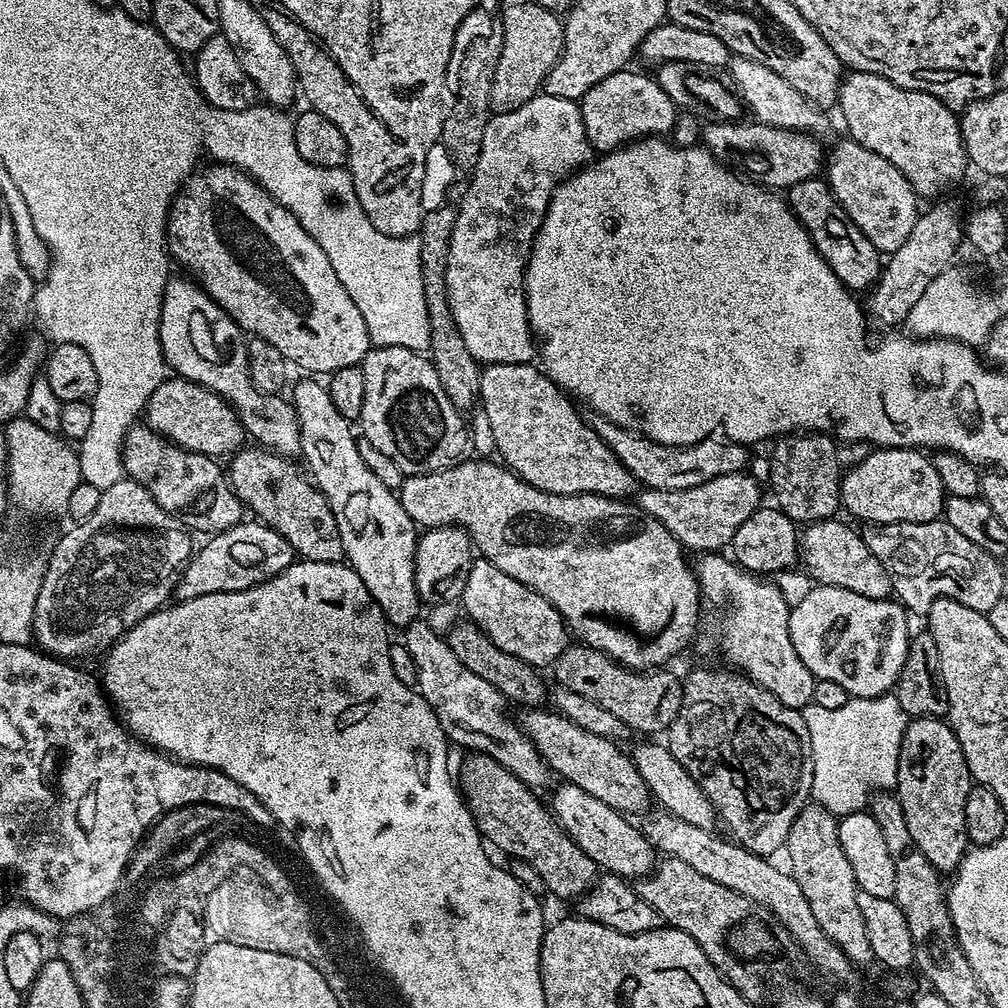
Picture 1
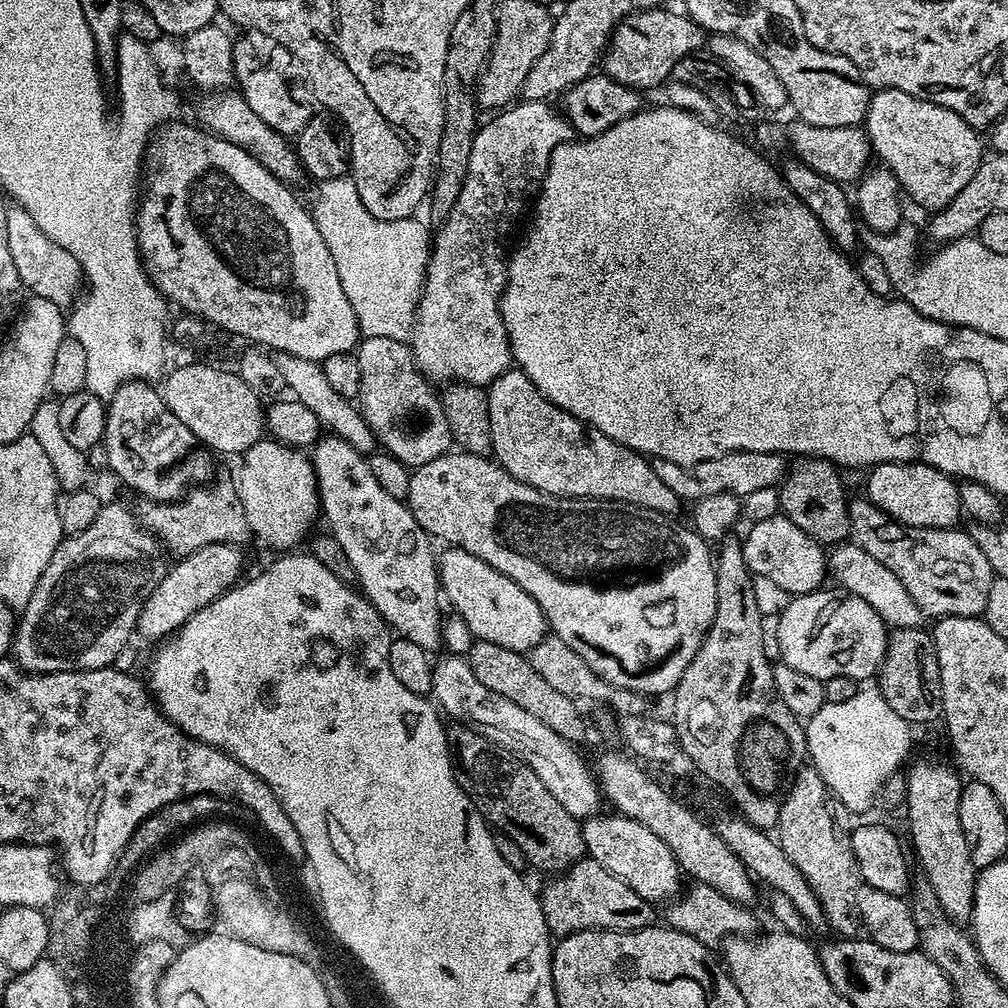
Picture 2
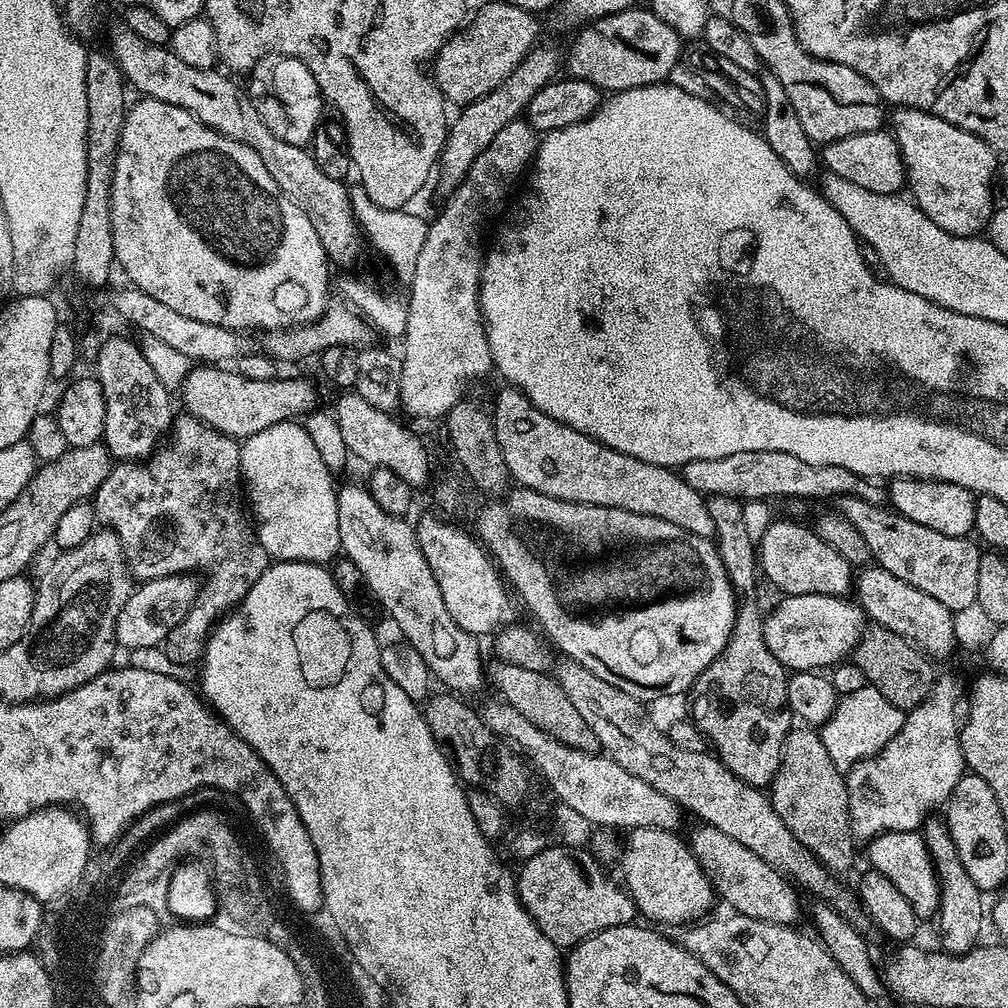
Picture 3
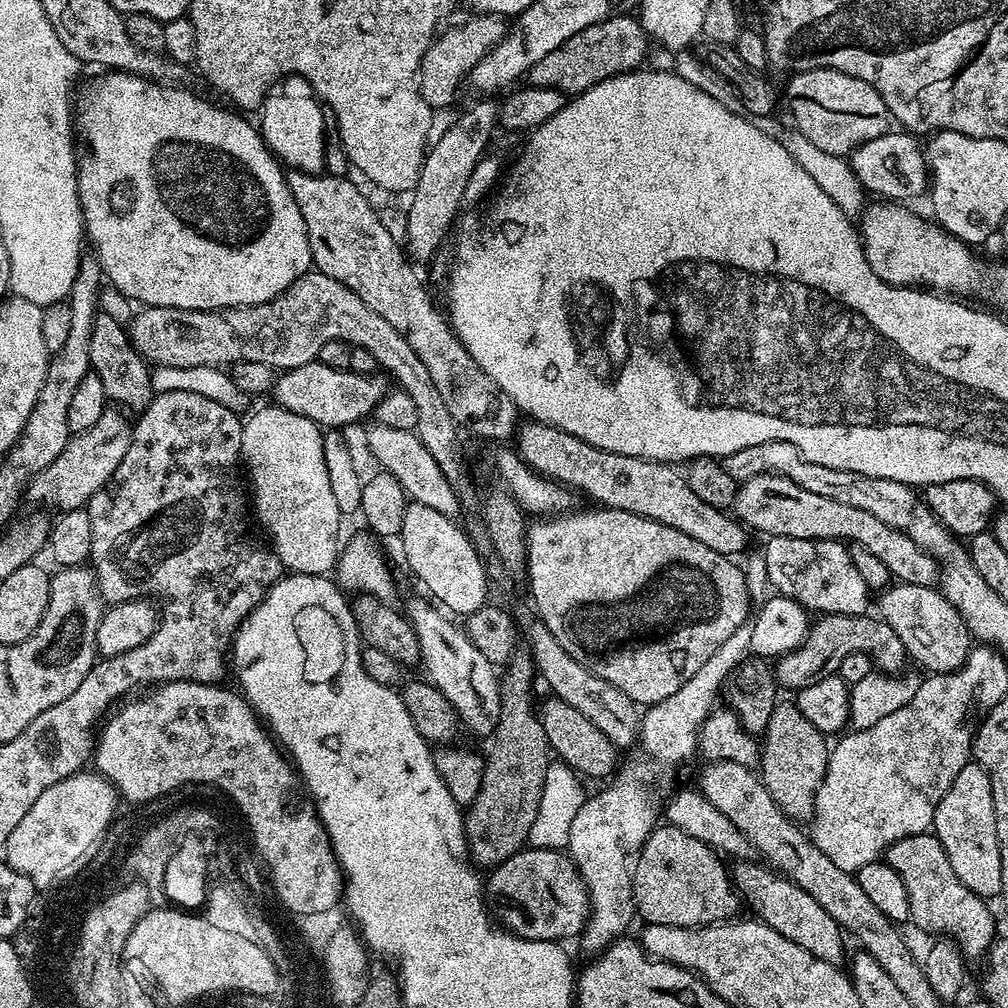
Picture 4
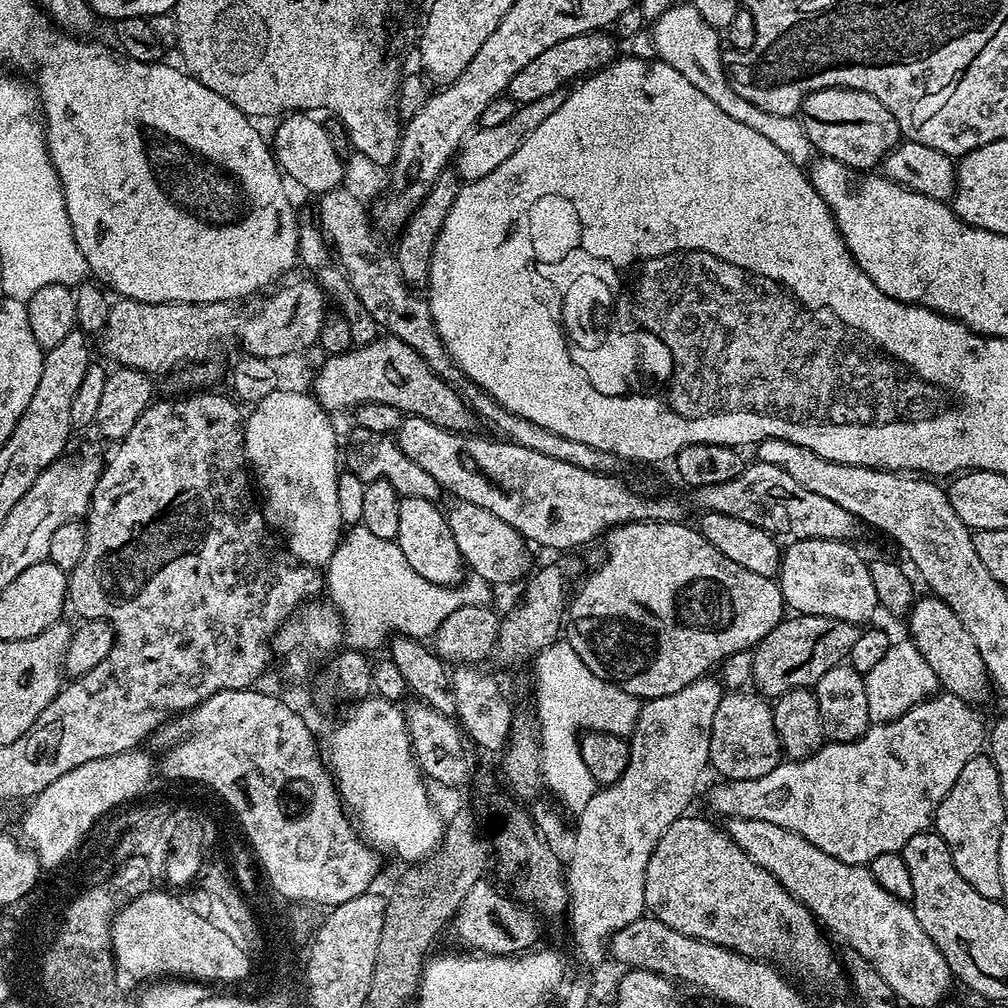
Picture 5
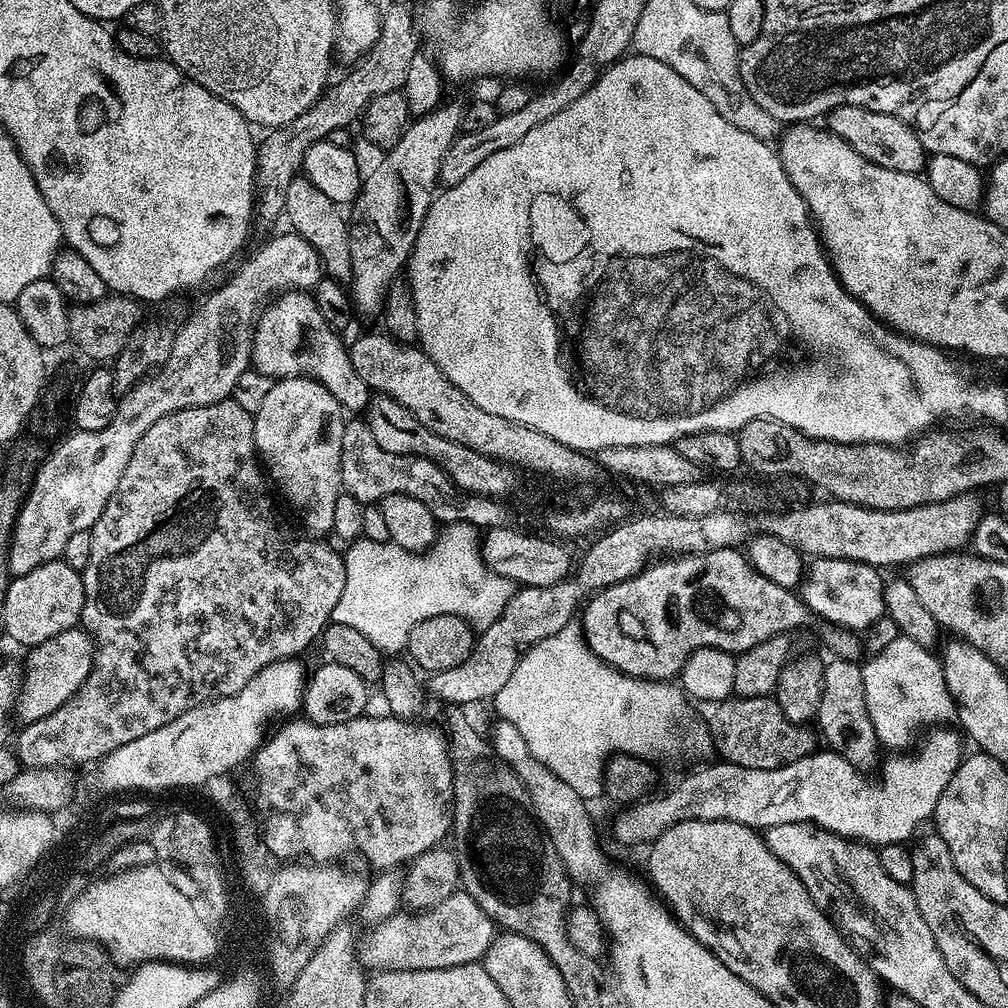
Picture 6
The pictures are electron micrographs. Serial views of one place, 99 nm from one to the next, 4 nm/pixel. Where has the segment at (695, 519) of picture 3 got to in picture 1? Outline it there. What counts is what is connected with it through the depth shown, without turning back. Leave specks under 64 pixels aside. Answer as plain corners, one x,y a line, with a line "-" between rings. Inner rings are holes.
535,363
483,365
480,370
478,400
490,422
499,459
521,480
525,480
539,492
553,492
563,496
589,492
595,496
628,498
632,491
637,491
638,481
634,474
630,474
630,470
622,466
614,450
610,450
610,446
602,442
595,429
584,422
568,393
558,387

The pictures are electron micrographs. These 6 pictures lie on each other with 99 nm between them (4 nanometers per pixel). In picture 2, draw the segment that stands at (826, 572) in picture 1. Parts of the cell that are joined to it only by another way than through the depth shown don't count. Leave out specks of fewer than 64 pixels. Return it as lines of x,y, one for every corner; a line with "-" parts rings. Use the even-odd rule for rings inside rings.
854,542
835,545
828,556
828,566
831,575
833,577
836,575
835,583
845,592
862,598
862,601
872,606
889,629
918,628
925,623
925,614
918,606
918,602
910,598
910,590
906,590
906,586
898,582
894,573
886,570
886,566
882,566
882,562
878,562
878,558
874,558
874,554
870,554
862,546

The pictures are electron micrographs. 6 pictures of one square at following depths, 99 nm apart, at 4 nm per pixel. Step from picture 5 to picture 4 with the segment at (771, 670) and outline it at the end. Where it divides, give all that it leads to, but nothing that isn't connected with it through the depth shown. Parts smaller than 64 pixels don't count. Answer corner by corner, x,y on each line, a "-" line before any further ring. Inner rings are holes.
824,614
817,620
820,621
817,624
815,621
809,627
808,636
796,649
790,650
775,661
774,675
781,689
799,690
827,676
837,675
842,658
855,652
864,652
870,656
873,665
885,674
900,674
905,671
906,653
902,638
898,638
898,634
894,634
894,630
884,620
872,614

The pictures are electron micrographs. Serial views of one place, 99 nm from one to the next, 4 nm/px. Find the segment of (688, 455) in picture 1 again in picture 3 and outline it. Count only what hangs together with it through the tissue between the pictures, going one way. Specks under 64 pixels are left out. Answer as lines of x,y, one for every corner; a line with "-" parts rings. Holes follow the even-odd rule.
754,450
753,452
743,452
742,454
730,454
726,458
706,458
705,460
695,460
689,464
683,465
682,475
691,488
698,490
705,497
710,496
732,496
734,499
741,502
749,502
748,500
768,500
771,496
797,496
800,500
820,500
823,496
833,496
839,498
841,496
857,496
871,504
883,505
886,500
886,492
883,487
879,488
879,483
873,482
871,479
863,476
855,476
850,470
842,470
842,466
810,466
810,462
802,462
802,458
798,458
794,454
782,454
778,450

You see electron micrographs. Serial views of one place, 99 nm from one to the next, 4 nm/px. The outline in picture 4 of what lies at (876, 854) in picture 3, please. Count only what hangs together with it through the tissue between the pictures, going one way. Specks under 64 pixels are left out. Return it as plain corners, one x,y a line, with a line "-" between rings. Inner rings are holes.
919,832
917,836
907,836
888,847
886,862
894,870
898,870
898,878
906,882
906,894
910,898
910,920
916,923
924,932
936,932
941,937
952,940
960,948
965,958
969,961
976,960
985,955
997,939
996,920
988,909
989,901
983,896
974,894
966,886
962,886
962,878
954,874
954,866
946,858
946,850
942,842
934,834

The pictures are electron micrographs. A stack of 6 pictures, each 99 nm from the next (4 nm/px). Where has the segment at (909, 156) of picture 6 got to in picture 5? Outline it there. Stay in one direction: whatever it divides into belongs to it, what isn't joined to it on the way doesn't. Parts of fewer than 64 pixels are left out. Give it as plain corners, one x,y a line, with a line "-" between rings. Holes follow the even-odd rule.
827,88
809,92
804,98
802,123
813,149
820,156
829,156
853,170
872,170
901,143
898,122
874,98
849,88
-
860,168
860,169
859,169

